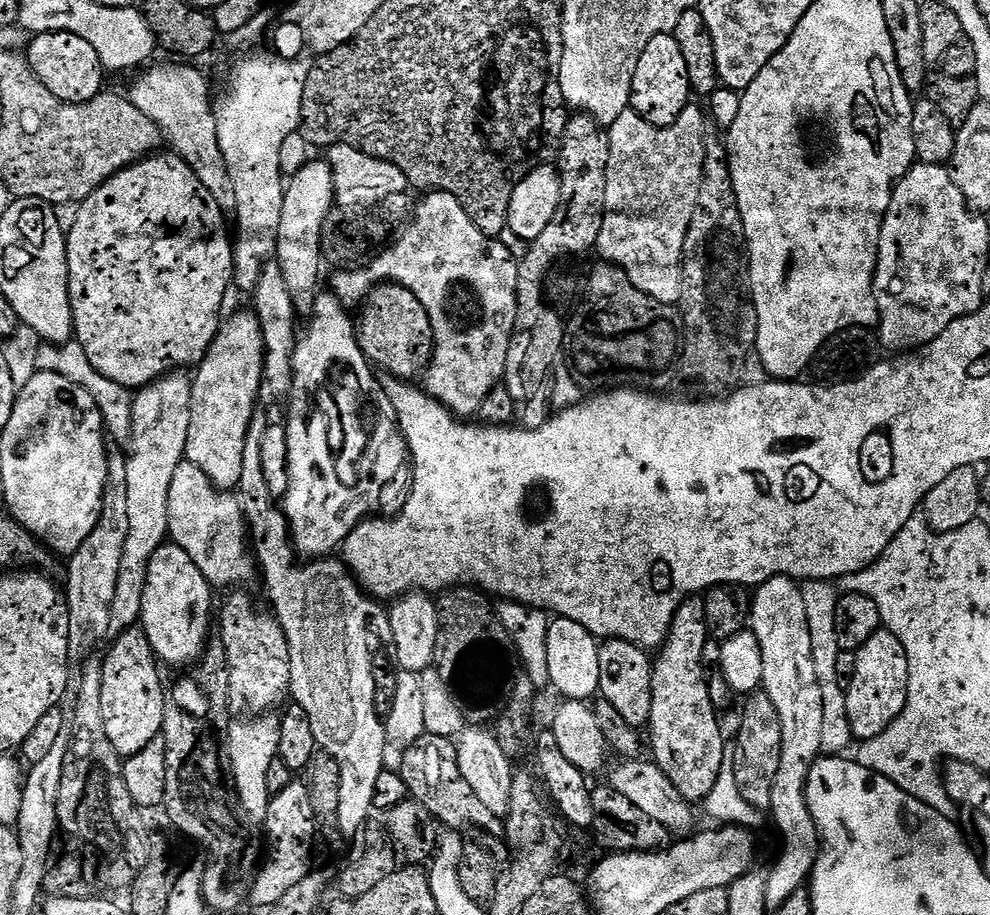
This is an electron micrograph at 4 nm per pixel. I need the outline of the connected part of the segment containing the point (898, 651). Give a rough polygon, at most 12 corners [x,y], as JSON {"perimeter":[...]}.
{"perimeter":[[894,634],[858,649],[846,684],[857,741],[902,714],[910,666]]}

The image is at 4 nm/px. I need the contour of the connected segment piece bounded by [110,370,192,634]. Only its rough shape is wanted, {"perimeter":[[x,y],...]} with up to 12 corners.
{"perimeter":[[192,382],[135,393],[126,445],[130,530],[110,629],[139,621],[150,558],[169,539]]}

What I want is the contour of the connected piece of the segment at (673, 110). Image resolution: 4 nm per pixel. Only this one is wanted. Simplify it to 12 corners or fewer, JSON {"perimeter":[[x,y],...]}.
{"perimeter":[[675,35],[646,42],[631,111],[669,128],[689,107],[686,61]]}

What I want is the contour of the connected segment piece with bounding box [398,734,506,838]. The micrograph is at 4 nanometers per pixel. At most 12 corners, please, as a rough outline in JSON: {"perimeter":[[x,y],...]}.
{"perimeter":[[418,738],[398,765],[411,799],[441,825],[505,835],[462,778],[456,745]]}

